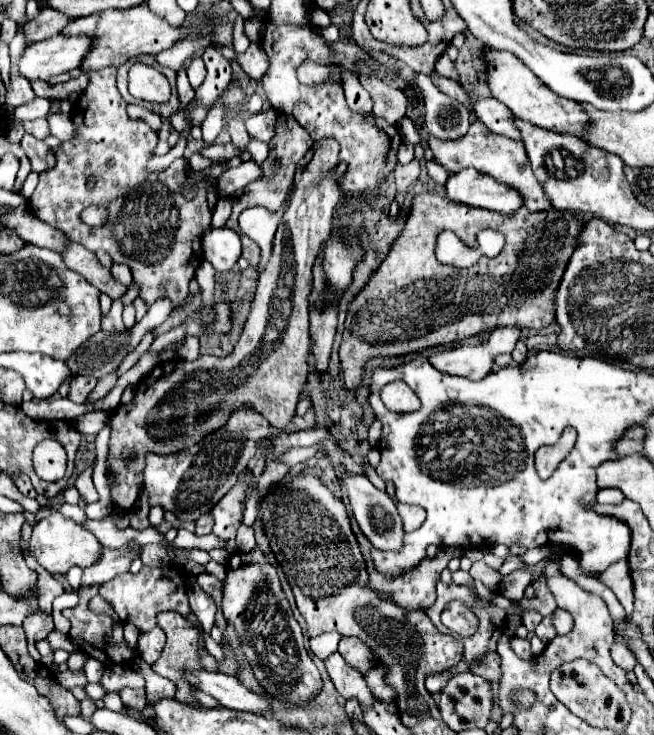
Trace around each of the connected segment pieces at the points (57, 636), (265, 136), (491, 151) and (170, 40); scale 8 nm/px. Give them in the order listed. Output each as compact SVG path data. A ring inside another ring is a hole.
M54 629L47 637L50 642L53 652L58 649L63 649L69 653L74 651L74 646L72 641L68 641L68 635L62 634L61 632Z
M264 110L264 112L252 114L246 120L246 130L252 138L268 142L274 136L274 124L276 124L276 112L274 110Z
M474 120L464 138L460 138L460 140L434 140L432 136L428 136L428 146L434 152L434 160L438 164L442 164L448 170L448 174L454 174L454 172L460 172L460 170L472 166L478 172L490 174L494 180L514 188L522 196L522 202L530 212L550 208L550 204L546 204L546 196L542 196L542 188L540 188L538 180L532 174L530 160L528 160L528 154L526 154L522 140L498 136L498 134L490 132L484 126L484 122Z
M140 4L136 8L102 10L102 12L96 12L90 16L74 18L72 22L68 22L64 26L64 30L60 34L64 34L64 36L86 34L86 36L90 36L90 40L92 40L90 52L84 56L84 60L80 64L80 70L88 72L88 70L102 70L106 66L120 66L126 60L140 56L140 54L158 54L164 48L170 48L172 44L176 44L186 32L182 28L170 26L166 20L152 14L146 4Z

